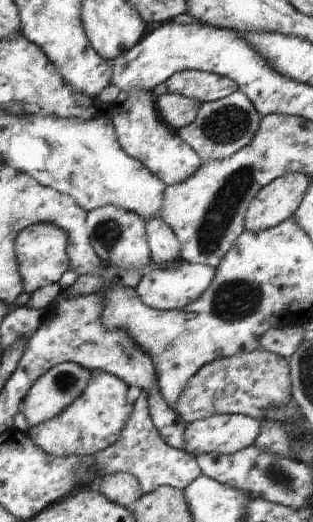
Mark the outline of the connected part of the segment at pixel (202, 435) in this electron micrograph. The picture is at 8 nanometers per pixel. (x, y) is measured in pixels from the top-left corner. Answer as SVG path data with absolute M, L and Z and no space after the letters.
M242 414L207 416L186 424L183 450L191 456L228 455L252 445L261 427L261 421Z

